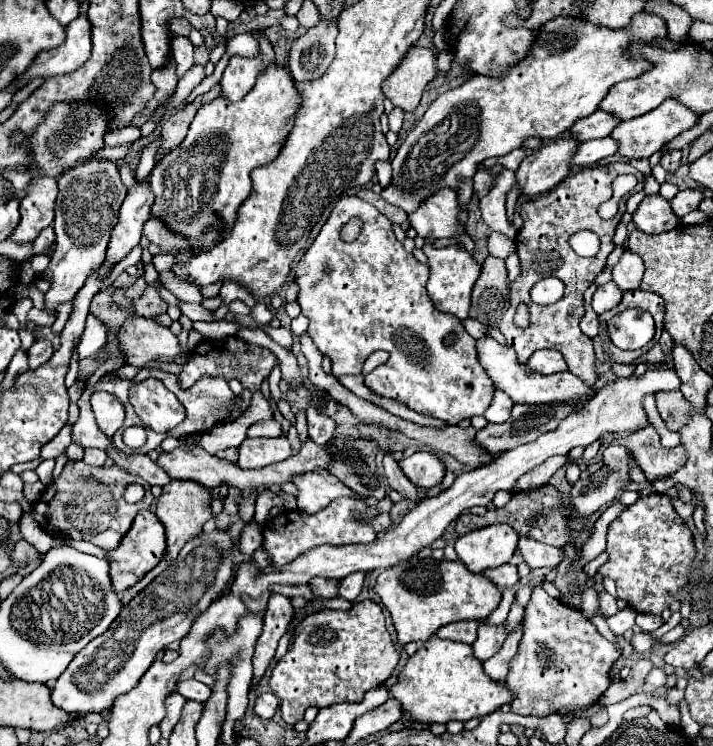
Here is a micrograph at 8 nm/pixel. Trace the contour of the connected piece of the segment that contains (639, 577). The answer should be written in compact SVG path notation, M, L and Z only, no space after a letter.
M651 495L637 499L635 505L627 507L611 525L607 535L607 553L609 561L599 569L605 577L611 577L617 583L617 595L629 603L637 613L653 613L661 615L665 607L669 607L675 599L679 599L679 589L691 579L691 563L695 559L695 545L689 527L677 515L667 495Z

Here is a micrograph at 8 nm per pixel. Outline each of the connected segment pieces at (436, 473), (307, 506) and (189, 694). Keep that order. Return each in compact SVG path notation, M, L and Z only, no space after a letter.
M425 451L413 453L411 457L405 457L399 465L403 473L409 477L409 481L413 481L417 487L423 489L439 485L445 477L445 465L433 453L425 453Z
M315 469L313 473L303 473L301 477L295 477L293 485L299 491L299 511L305 513L317 513L337 497L355 495L325 469Z
M185 679L185 681L179 681L175 691L181 693L185 699L199 699L201 703L205 703L205 701L209 699L209 693L211 693L211 689L209 689L205 683L197 681L197 679Z

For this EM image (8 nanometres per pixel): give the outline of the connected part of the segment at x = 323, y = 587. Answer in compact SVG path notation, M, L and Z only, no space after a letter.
M315 577L309 583L311 591L319 599L335 599L339 597L339 580Z

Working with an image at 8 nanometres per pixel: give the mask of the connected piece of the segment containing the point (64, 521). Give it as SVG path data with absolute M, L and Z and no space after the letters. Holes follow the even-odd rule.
M67 461L59 479L55 479L43 495L31 505L31 515L39 527L49 535L65 535L69 539L83 539L95 543L97 547L111 551L117 549L121 537L131 529L135 515L141 509L149 509L153 495L149 485L135 475L125 473L121 467L91 467L83 461ZM139 483L145 487L145 499L139 503L127 503L123 491L127 485Z

